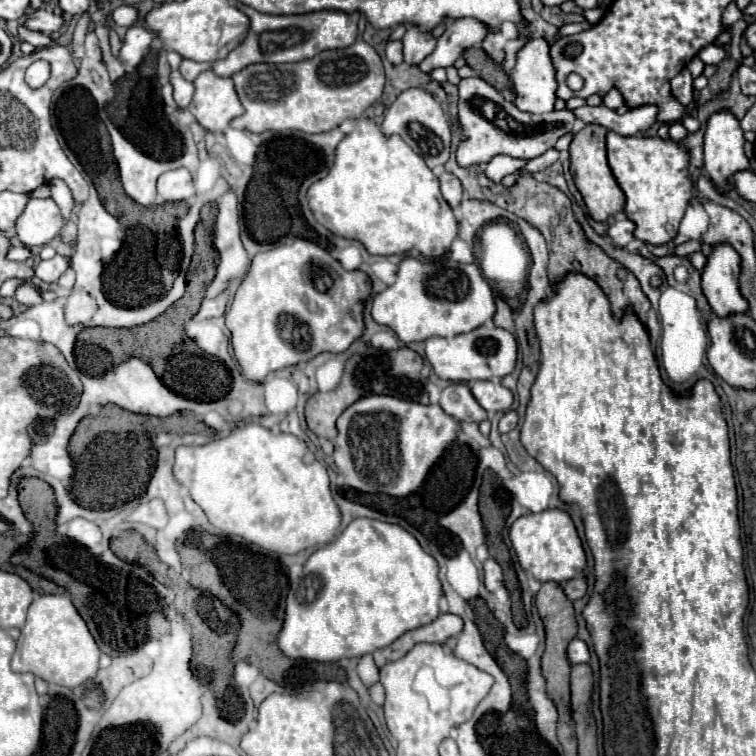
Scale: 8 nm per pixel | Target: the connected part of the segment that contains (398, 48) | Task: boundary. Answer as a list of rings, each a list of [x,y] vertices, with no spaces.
[[[388,42],[388,46],[386,46],[386,58],[392,64],[400,64],[402,62],[402,42]]]

